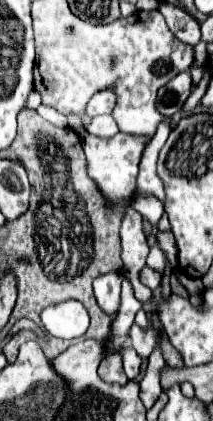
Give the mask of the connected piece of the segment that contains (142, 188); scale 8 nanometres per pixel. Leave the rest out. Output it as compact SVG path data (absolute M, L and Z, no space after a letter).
M166 116L166 120L158 126L156 136L148 140L148 146L144 148L144 154L140 160L140 174L138 174L138 184L136 184L138 196L154 196L162 204L164 204L164 184L160 182L156 174L156 158L168 134L170 134L170 116Z

